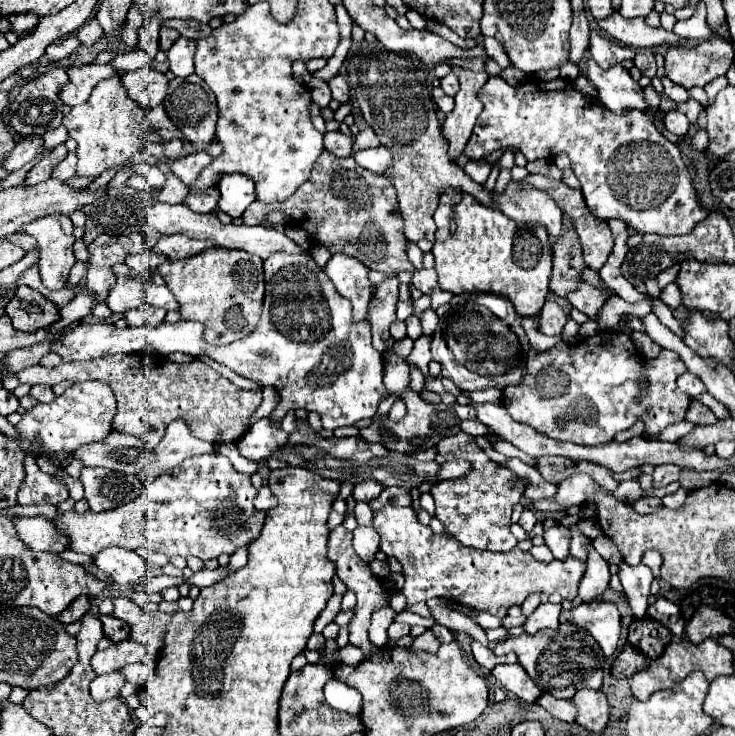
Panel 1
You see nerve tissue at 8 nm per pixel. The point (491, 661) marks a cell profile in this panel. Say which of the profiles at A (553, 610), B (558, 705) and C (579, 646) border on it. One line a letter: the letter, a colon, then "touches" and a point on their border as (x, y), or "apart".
A: apart
B: apart
C: touches (505, 654)

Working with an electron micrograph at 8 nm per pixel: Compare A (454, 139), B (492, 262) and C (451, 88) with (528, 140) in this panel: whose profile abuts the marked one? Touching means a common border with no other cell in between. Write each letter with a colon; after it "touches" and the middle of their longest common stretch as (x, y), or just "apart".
A: touches (478, 114)
B: apart
C: apart

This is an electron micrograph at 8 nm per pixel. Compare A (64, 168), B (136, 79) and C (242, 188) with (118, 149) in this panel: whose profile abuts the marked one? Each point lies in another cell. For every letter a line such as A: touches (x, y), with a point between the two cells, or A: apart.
A: touches (76, 164)
B: touches (129, 97)
C: apart

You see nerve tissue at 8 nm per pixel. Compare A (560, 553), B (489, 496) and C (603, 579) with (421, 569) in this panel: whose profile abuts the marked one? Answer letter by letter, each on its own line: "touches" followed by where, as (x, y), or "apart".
A: touches (561, 560)
B: touches (477, 548)
C: touches (581, 578)

